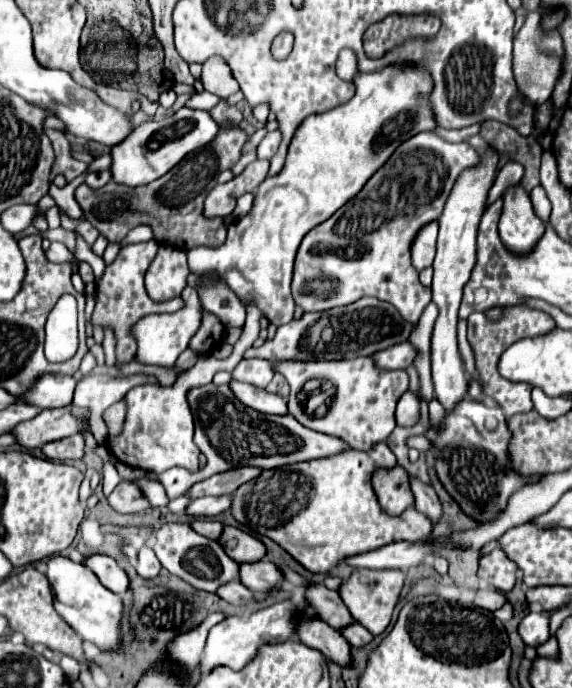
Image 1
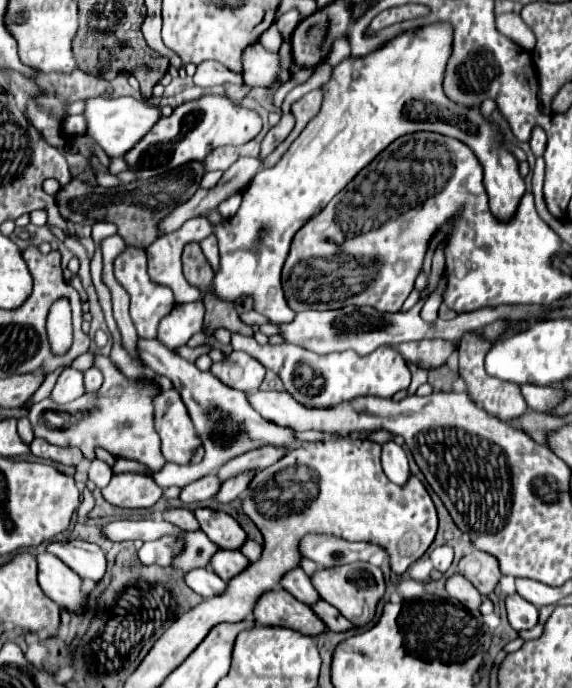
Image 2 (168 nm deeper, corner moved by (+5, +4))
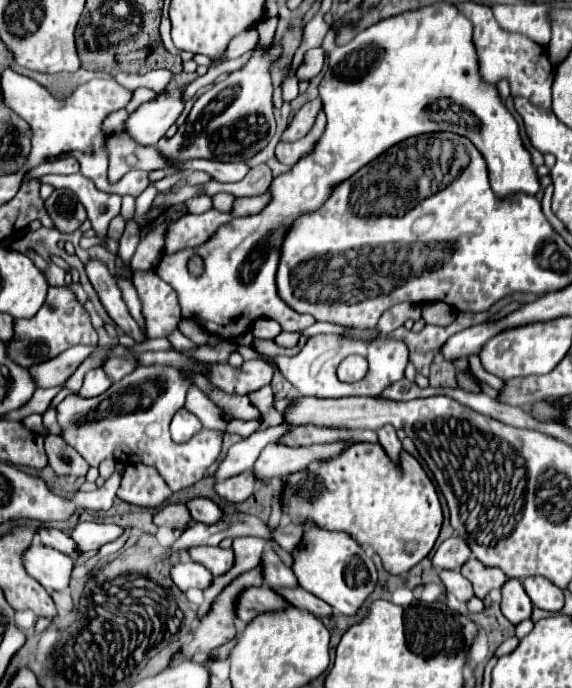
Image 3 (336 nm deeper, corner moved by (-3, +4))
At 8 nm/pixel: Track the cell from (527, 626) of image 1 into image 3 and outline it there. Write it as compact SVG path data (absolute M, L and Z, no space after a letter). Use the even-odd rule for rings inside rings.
M509 579L503 585L503 599L501 599L501 611L503 615L513 623L519 625L521 621L531 619L533 613L533 603L529 595L525 593L523 585L519 579Z

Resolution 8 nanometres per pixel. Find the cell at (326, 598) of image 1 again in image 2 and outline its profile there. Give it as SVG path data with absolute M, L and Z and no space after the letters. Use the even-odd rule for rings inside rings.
M299 567L289 569L289 573L285 573L285 575L281 577L279 585L281 585L285 591L289 591L295 599L299 599L299 601L303 601L303 603L307 603L307 605L313 605L315 601L319 601L319 595L317 595L315 587L311 585L309 575L307 575L303 569L299 569Z

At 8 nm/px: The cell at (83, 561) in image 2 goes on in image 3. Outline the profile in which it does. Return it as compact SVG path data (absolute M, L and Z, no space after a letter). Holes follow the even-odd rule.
M39 529L39 537L47 547L53 547L65 555L69 555L73 561L77 561L81 557L81 551L77 549L77 543L67 537L67 533L57 531L57 529Z

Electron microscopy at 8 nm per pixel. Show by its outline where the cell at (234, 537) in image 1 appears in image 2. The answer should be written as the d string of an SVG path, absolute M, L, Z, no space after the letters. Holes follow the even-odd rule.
M199 507L195 509L195 517L201 525L201 531L221 549L239 549L247 539L247 533L241 529L241 525L223 511Z

